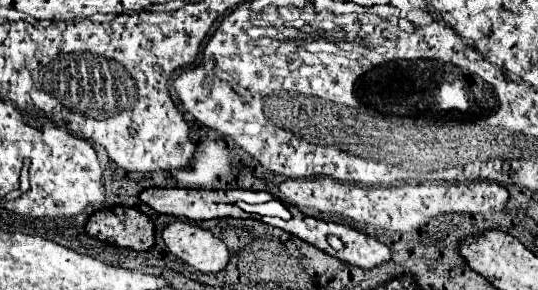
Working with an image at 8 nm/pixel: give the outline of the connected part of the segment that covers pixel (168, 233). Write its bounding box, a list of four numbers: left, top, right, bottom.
[161,220,229,274]

